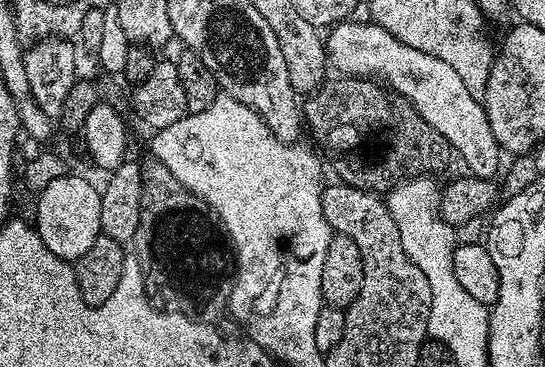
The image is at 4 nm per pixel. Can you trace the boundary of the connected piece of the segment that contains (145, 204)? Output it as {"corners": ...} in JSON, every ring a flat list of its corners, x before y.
{"corners":[[147,158,141,164,141,222,137,222,133,247,133,255,139,259,143,271,147,301,160,312,181,314,199,324,215,324,218,316,228,311,237,265,223,223,200,196,173,178,169,166,154,158]]}

